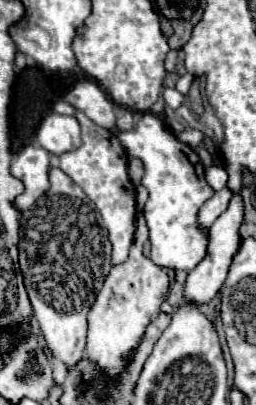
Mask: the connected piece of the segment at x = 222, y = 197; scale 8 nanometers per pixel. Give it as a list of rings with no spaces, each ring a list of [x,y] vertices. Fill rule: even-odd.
[[[224,186],[224,188],[218,190],[218,192],[214,192],[214,196],[212,196],[212,198],[200,208],[200,212],[198,212],[198,222],[200,222],[200,226],[208,230],[208,228],[212,226],[212,222],[228,208],[232,196],[234,196],[234,192],[232,192],[228,186]]]

